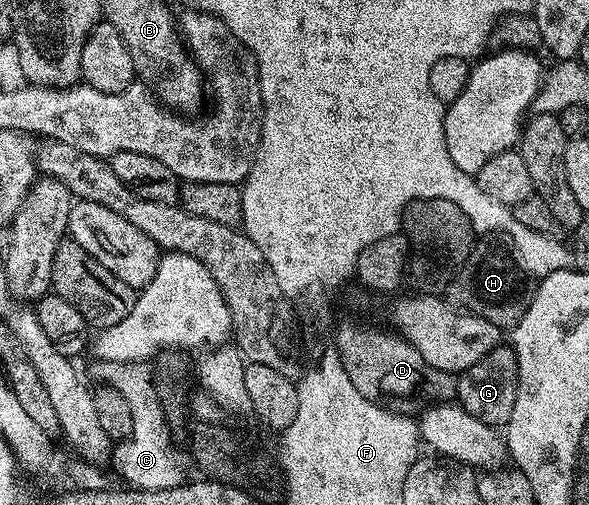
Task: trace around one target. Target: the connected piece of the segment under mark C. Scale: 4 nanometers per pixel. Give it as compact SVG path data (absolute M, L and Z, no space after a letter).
M107 363L102 366L104 378L109 379L109 383L115 389L121 391L121 395L125 395L125 399L129 399L129 403L133 407L133 427L131 434L124 437L111 449L109 453L109 462L124 477L128 486L137 489L172 489L178 485L184 484L183 469L179 466L179 457L175 454L175 445L171 442L173 430L167 424L167 420L162 417L163 408L159 402L159 393L156 382L147 373L143 373L144 366L139 363Z

